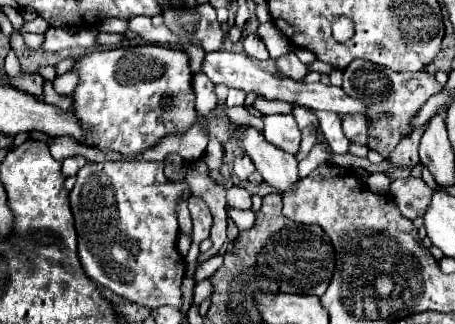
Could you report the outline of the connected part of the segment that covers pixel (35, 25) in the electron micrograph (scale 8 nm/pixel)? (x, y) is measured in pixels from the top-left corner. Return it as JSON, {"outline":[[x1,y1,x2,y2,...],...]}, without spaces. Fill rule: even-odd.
{"outline":[[34,18,34,20,30,20,30,22,24,22,22,24,22,28,18,30,20,34,24,34,24,32,38,32,38,34,42,34,42,32,46,32,50,26,48,26,48,22,44,20,44,18]]}

